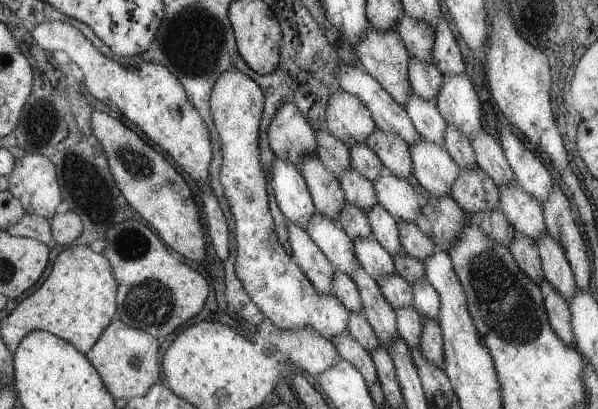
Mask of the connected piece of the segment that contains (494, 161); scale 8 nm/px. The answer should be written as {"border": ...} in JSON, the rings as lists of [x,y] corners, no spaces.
{"border":[[[484,130],[472,142],[478,168],[482,169],[497,187],[515,182],[513,170],[508,164],[502,147]]]}

